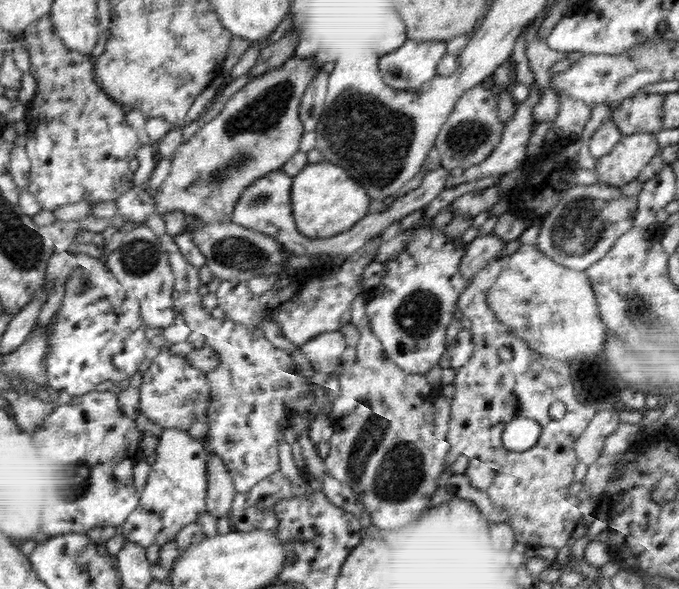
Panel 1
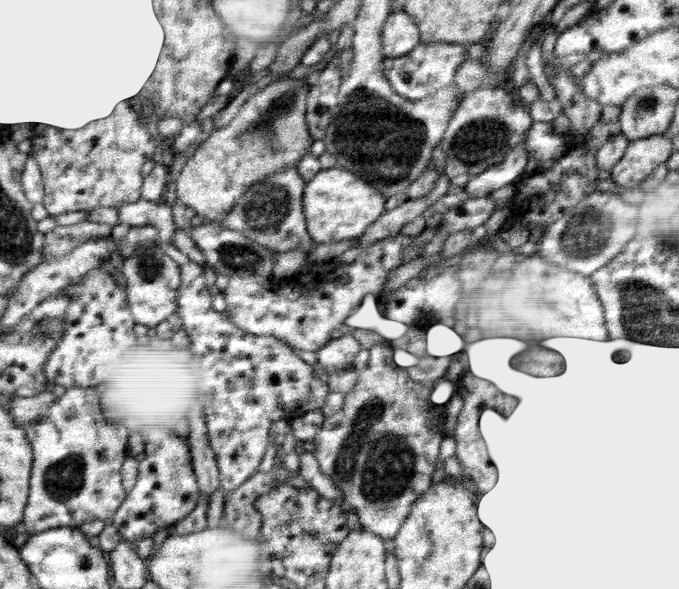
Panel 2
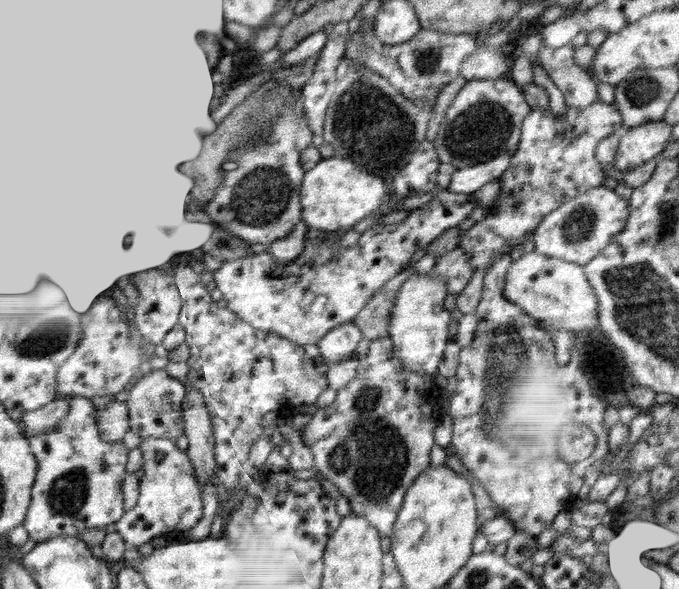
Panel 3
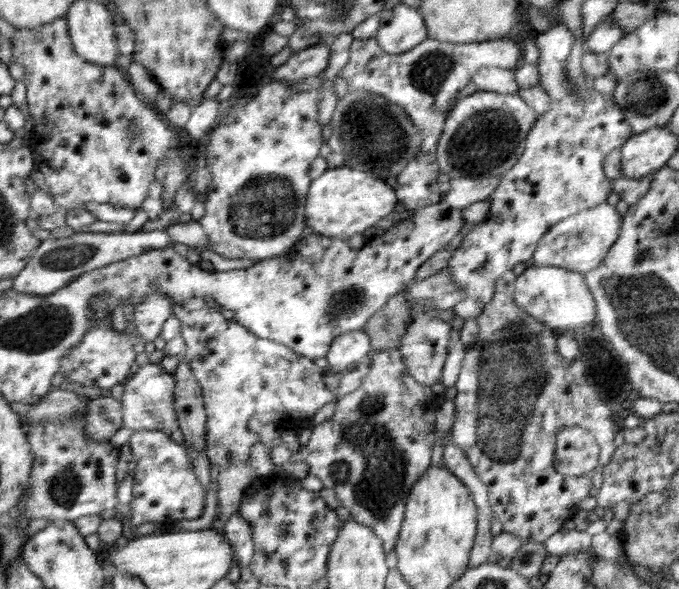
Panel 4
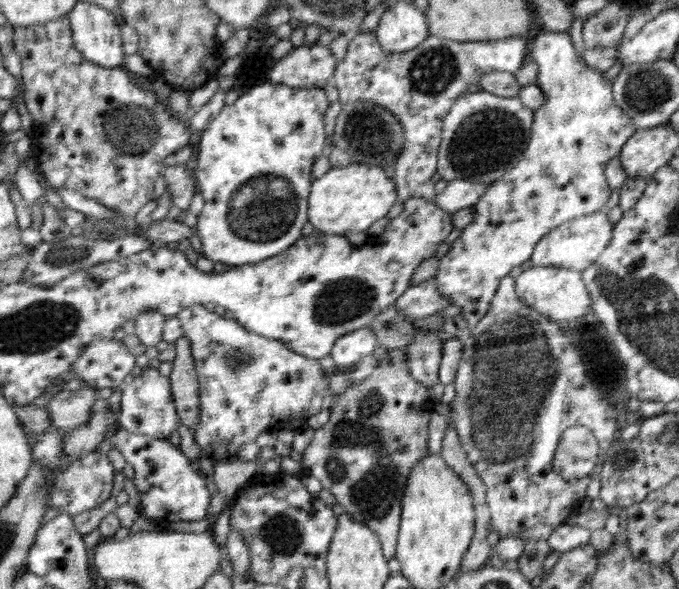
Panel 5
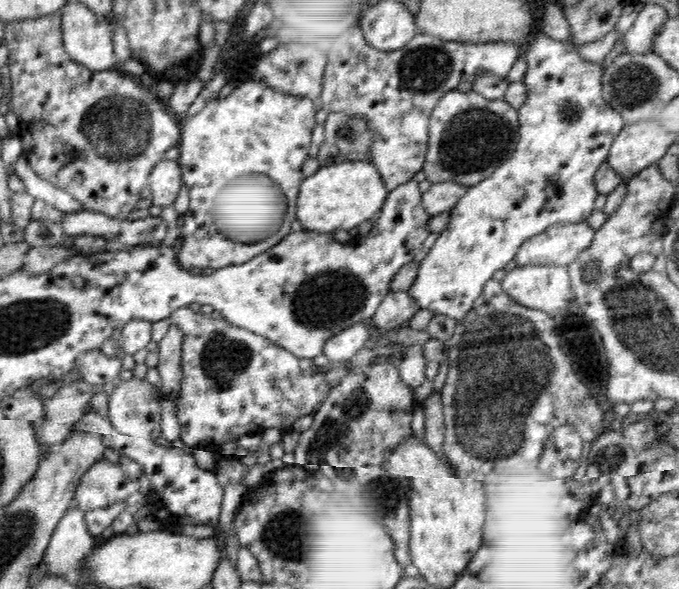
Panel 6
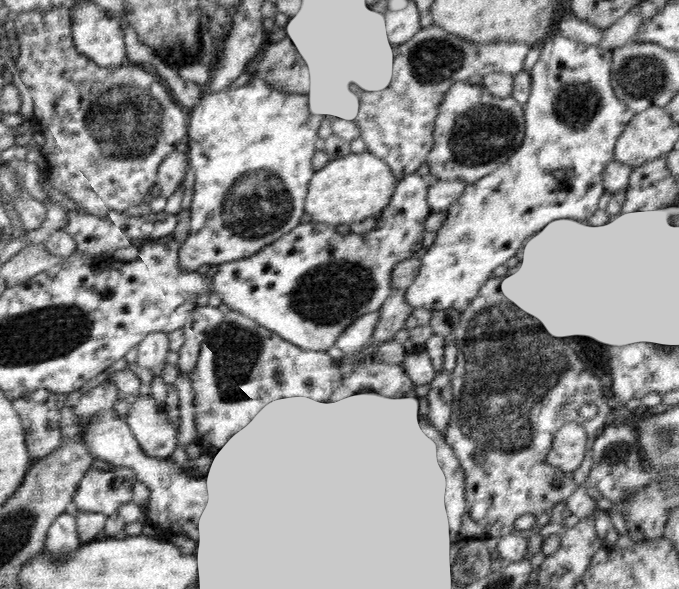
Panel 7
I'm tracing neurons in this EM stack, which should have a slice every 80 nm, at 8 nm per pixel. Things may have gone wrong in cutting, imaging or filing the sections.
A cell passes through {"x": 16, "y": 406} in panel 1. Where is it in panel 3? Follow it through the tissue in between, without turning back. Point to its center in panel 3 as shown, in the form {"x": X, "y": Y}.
{"x": 43, "y": 421}

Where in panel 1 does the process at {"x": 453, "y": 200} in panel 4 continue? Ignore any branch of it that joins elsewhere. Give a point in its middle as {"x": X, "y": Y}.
{"x": 512, "y": 152}

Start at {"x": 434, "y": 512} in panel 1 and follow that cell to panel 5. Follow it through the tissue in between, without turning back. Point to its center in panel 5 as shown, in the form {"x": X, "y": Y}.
{"x": 438, "y": 515}

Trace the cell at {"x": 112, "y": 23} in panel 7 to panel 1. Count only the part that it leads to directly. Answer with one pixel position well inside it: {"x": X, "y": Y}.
{"x": 75, "y": 11}

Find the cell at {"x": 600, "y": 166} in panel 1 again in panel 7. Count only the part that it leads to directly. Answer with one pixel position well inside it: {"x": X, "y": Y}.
{"x": 651, "y": 135}

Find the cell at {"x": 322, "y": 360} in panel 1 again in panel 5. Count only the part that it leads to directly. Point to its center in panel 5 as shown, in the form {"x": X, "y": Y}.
{"x": 349, "y": 349}

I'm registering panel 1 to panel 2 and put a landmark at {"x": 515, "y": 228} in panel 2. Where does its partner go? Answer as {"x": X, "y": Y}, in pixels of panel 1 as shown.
{"x": 506, "y": 223}

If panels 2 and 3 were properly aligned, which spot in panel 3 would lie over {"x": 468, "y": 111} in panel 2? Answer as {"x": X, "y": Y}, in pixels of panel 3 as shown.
{"x": 464, "y": 101}

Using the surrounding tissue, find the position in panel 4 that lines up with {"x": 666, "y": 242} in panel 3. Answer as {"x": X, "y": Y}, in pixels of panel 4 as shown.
{"x": 670, "y": 252}

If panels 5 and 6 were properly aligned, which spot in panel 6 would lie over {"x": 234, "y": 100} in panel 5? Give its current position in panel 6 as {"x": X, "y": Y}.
{"x": 221, "y": 99}

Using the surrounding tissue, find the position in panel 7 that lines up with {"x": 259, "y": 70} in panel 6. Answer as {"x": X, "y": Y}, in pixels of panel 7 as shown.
{"x": 267, "y": 64}

